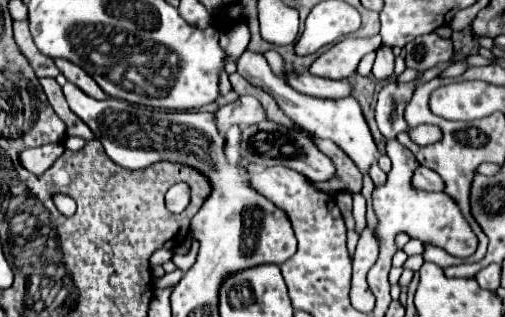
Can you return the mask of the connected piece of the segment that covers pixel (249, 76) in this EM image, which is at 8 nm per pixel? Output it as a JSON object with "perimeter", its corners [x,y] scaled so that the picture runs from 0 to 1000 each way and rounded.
{"perimeter":[[[481,164],[481,177],[469,189],[469,202],[473,202],[473,227],[481,233],[481,246],[493,265],[501,265],[501,271],[525,284],[529,297],[537,297],[549,315],[549,328],[556,334],[556,347],[588,397],[596,397],[600,410],[608,410],[612,423],[620,423],[628,435],[651,435],[651,442],[659,442],[707,517],[707,530],[715,530],[719,549],[727,549],[731,530],[747,511],[747,492],[750,492],[747,461],[743,461],[735,410],[731,410],[731,397],[727,397],[727,385],[719,372],[715,334],[711,334],[711,322],[699,303],[675,309],[675,315],[636,315],[636,309],[624,315],[620,303],[604,303],[604,297],[580,284],[556,246],[549,246],[537,227],[537,215],[533,215],[533,202],[529,202],[529,189],[525,189],[521,170]]]}

